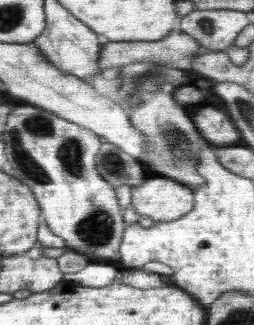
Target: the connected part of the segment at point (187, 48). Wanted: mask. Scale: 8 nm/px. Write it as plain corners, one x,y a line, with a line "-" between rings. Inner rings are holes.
174,29
157,41
103,41
98,66
104,71
113,66
145,61
191,69
191,58
205,51
190,34

